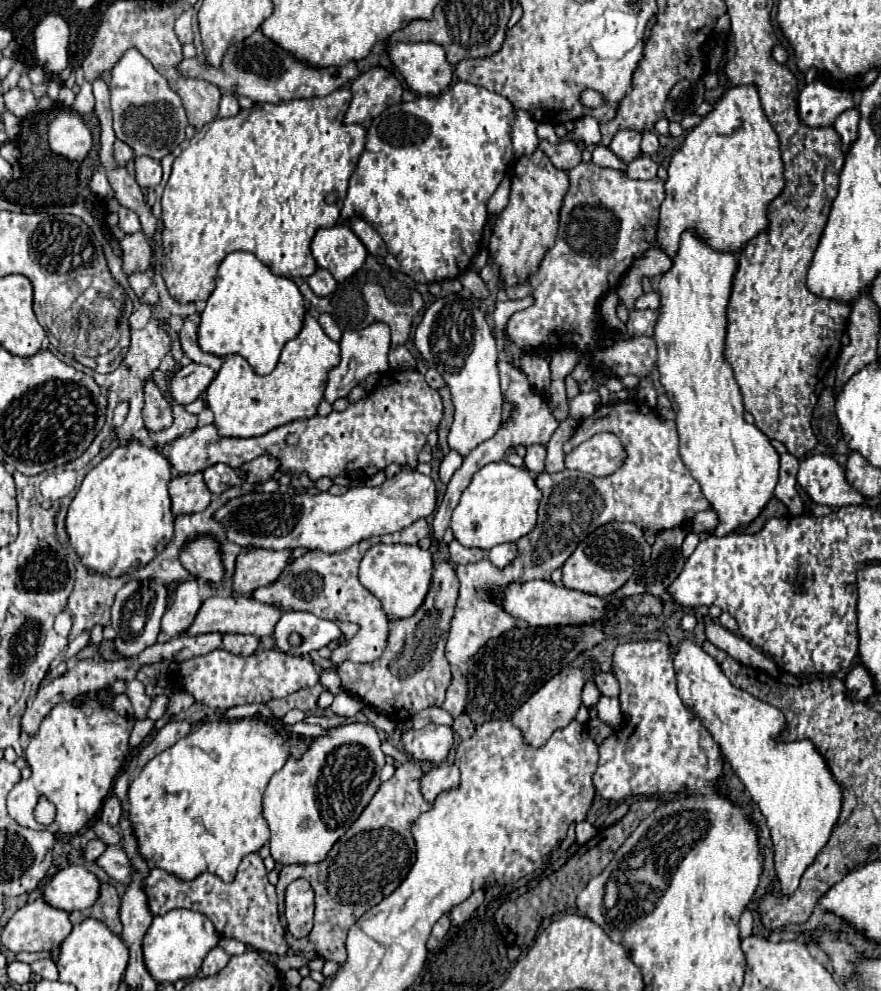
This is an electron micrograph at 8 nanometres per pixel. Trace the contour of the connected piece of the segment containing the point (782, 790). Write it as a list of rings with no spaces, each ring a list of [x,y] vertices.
[[[692,640],[680,644],[674,654],[674,670],[684,706],[698,716],[702,726],[712,734],[722,756],[730,762],[752,800],[762,810],[774,842],[780,890],[792,894],[798,888],[800,876],[812,864],[812,858],[816,858],[824,842],[828,842],[828,834],[840,816],[840,784],[836,784],[828,764],[812,742],[778,742],[776,736],[784,730],[784,714],[752,694],[734,688],[714,658],[698,644]]]

